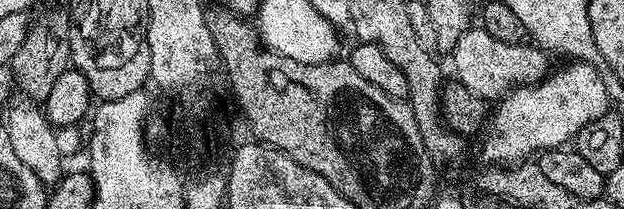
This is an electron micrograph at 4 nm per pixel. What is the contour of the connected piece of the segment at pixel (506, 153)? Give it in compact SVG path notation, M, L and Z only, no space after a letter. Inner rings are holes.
M577 60L563 64L567 65L561 66L556 73L555 70L548 72L538 85L520 85L519 88L512 89L490 110L486 122L487 134L483 137L483 157L487 163L523 163L530 158L527 157L530 153L535 155L544 149L558 150L566 146L563 144L566 141L568 144L581 131L581 127L593 123L593 119L608 112L607 85L603 82L602 75L594 69L594 64Z

